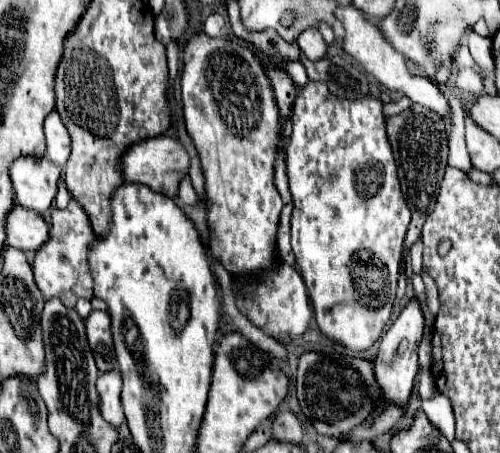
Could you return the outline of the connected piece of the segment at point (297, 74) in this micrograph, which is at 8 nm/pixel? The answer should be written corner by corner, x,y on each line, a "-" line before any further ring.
297,60
297,62
291,62
291,64
287,64
287,70
289,70
289,74
291,74
291,78
299,84
299,86
305,86
307,82
309,82
309,78
307,78
307,72
305,72
305,66

